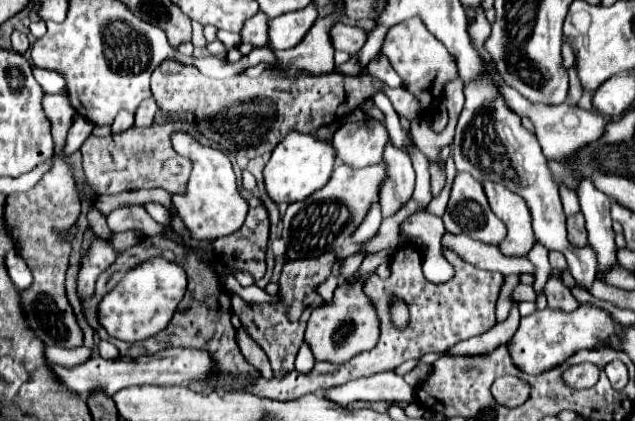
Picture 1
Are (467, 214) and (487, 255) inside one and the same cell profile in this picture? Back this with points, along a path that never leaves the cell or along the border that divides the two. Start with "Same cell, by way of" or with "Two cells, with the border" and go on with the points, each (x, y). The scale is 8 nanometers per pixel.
Two cells, with the border (446, 231), (454, 235), (467, 235), (469, 238), (480, 240), (481, 242), (485, 242), (485, 244), (498, 245)

